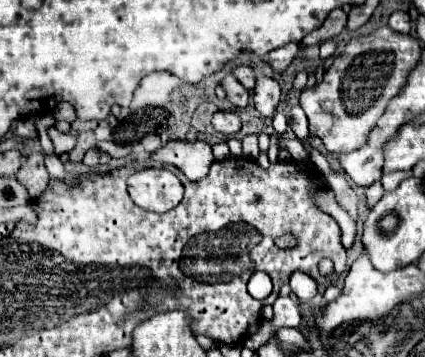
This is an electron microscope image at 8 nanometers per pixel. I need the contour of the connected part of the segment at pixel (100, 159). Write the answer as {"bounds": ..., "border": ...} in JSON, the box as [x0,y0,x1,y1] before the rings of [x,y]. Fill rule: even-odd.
{"bounds":[83,149,111,167],"border":[[[89,149],[89,151],[87,151],[87,155],[85,155],[85,159],[83,159],[83,163],[85,163],[85,165],[89,165],[89,167],[107,165],[109,161],[111,161],[111,157],[109,157],[107,153],[97,151],[97,149]]]}

